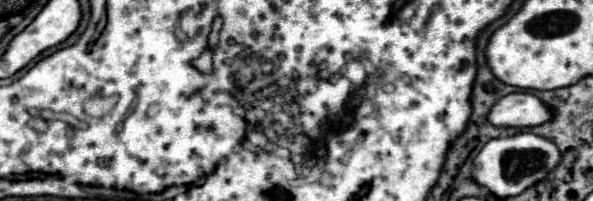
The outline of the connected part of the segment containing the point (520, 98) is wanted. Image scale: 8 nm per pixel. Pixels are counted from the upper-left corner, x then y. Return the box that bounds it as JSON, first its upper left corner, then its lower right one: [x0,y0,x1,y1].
[488,92,554,128]

